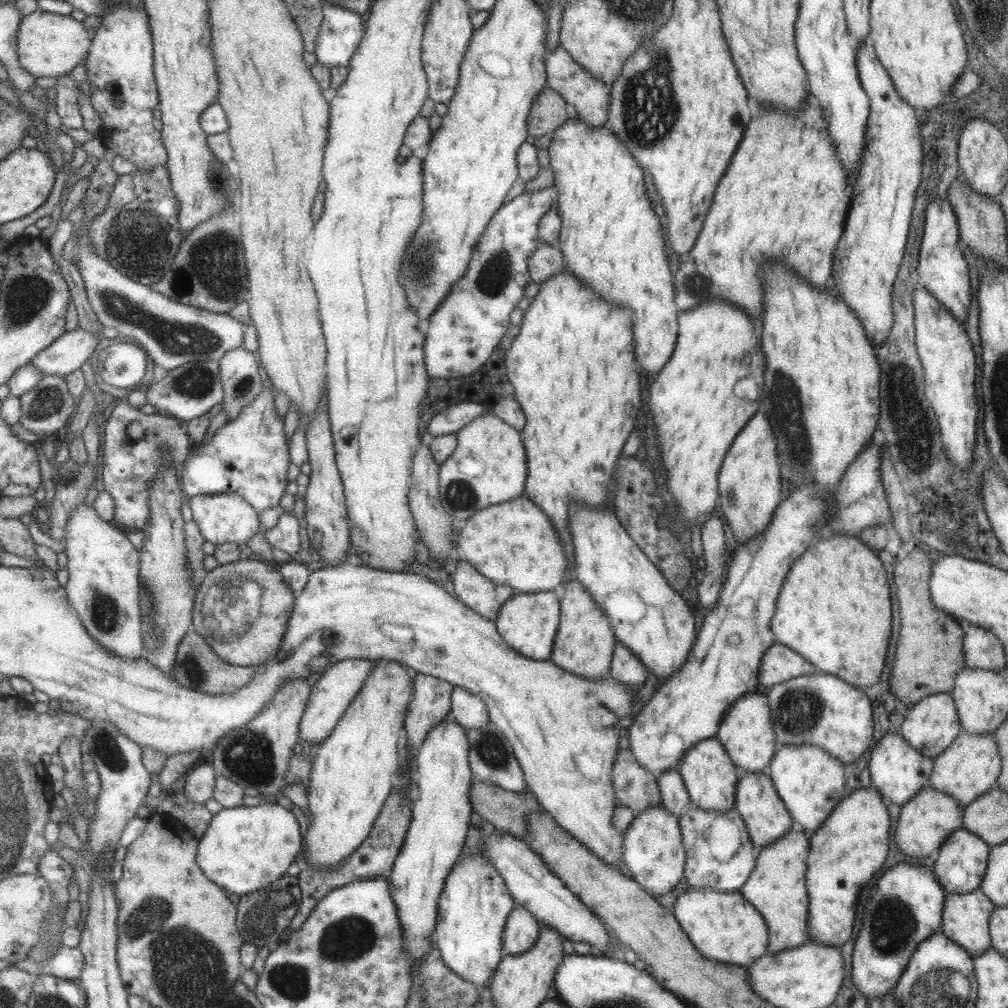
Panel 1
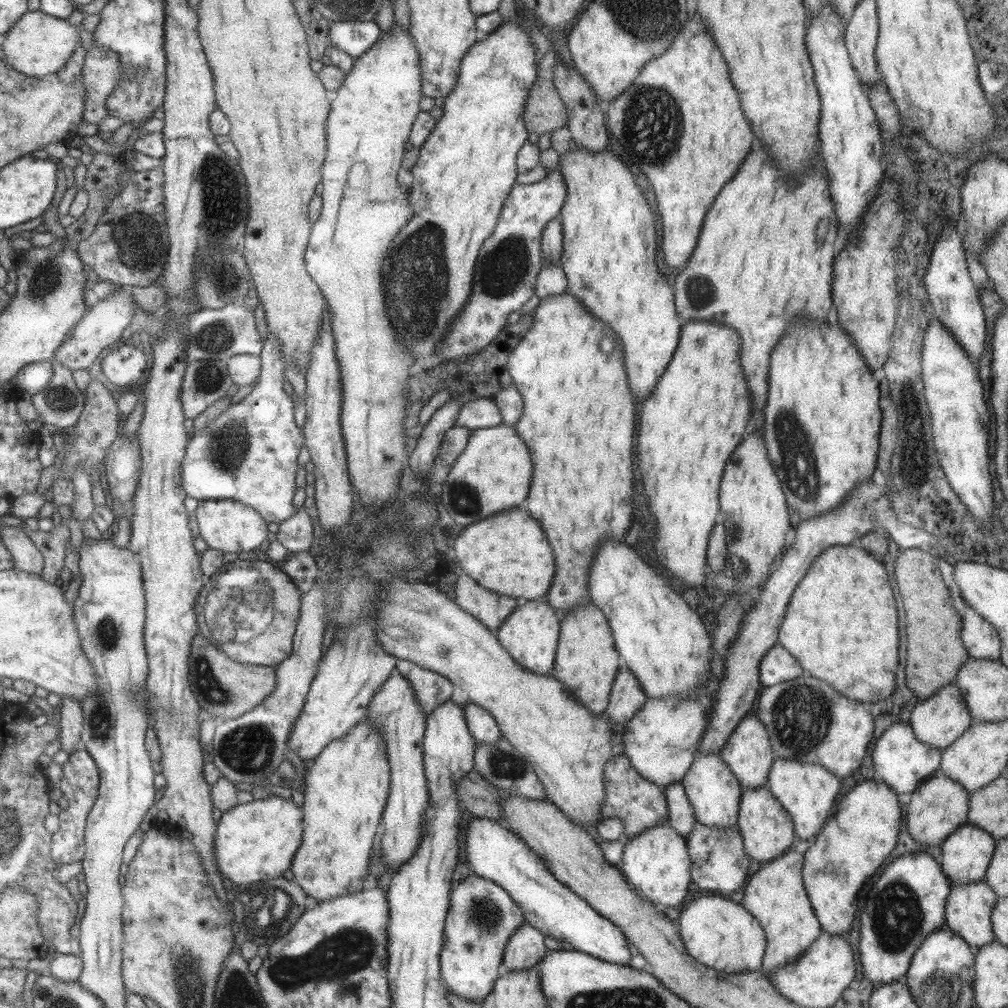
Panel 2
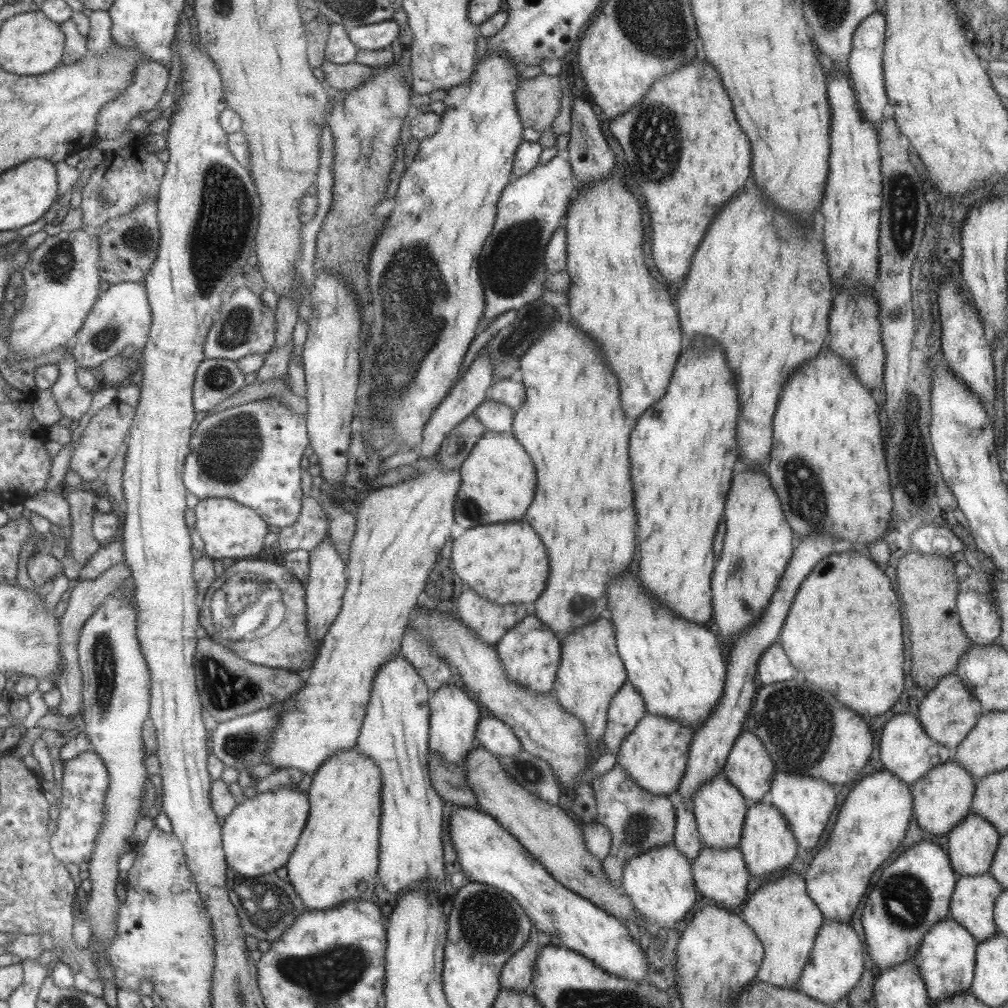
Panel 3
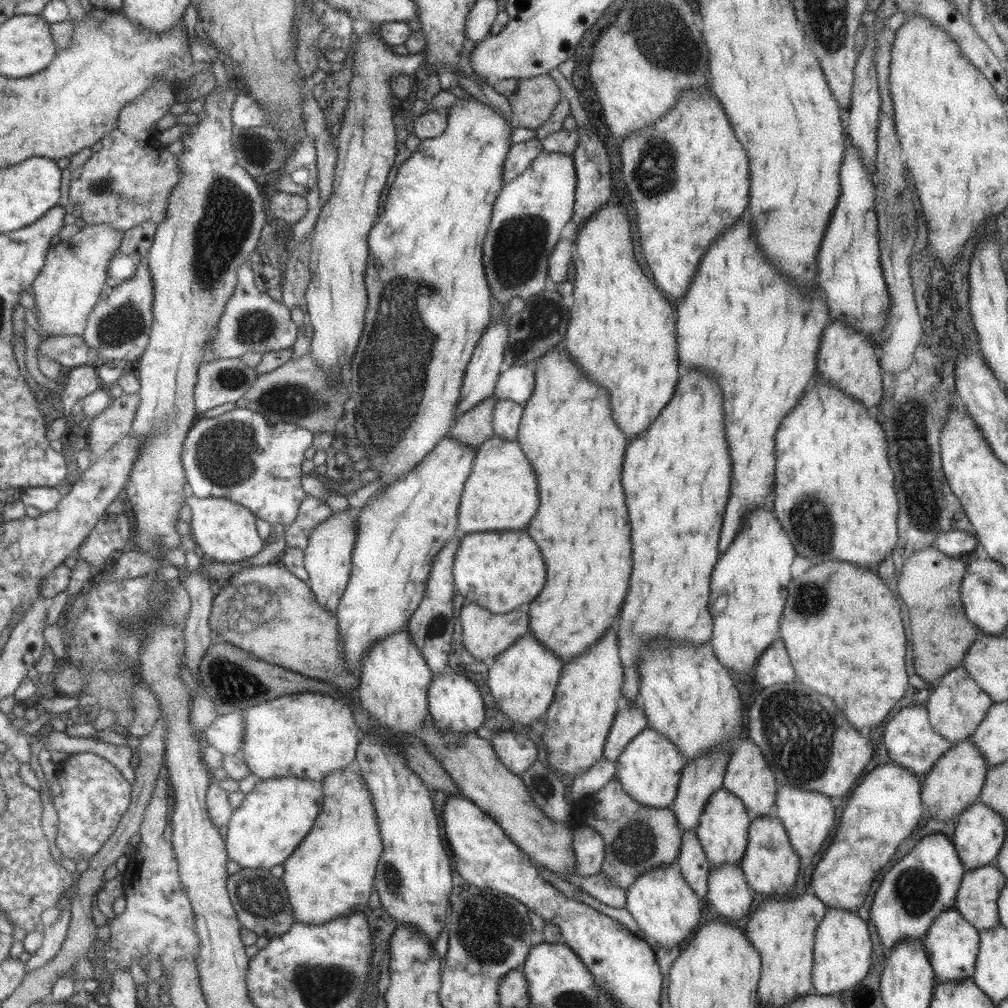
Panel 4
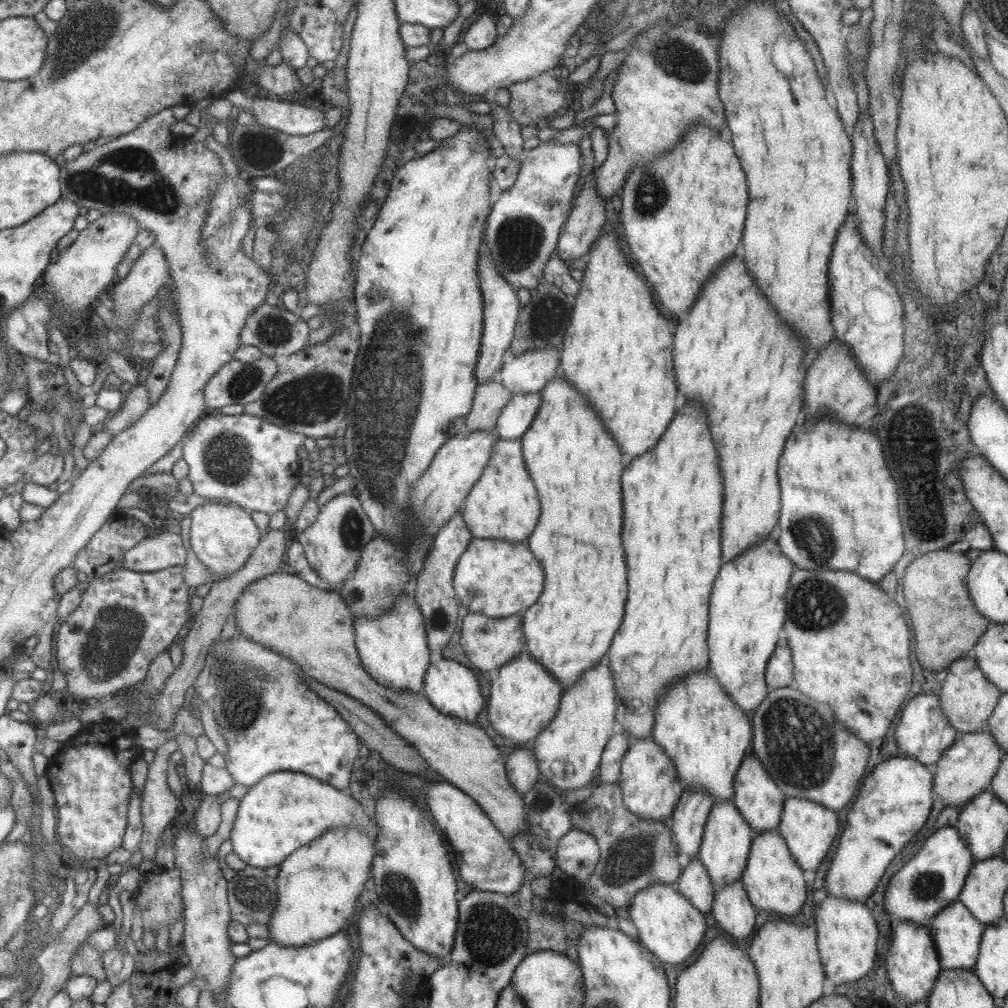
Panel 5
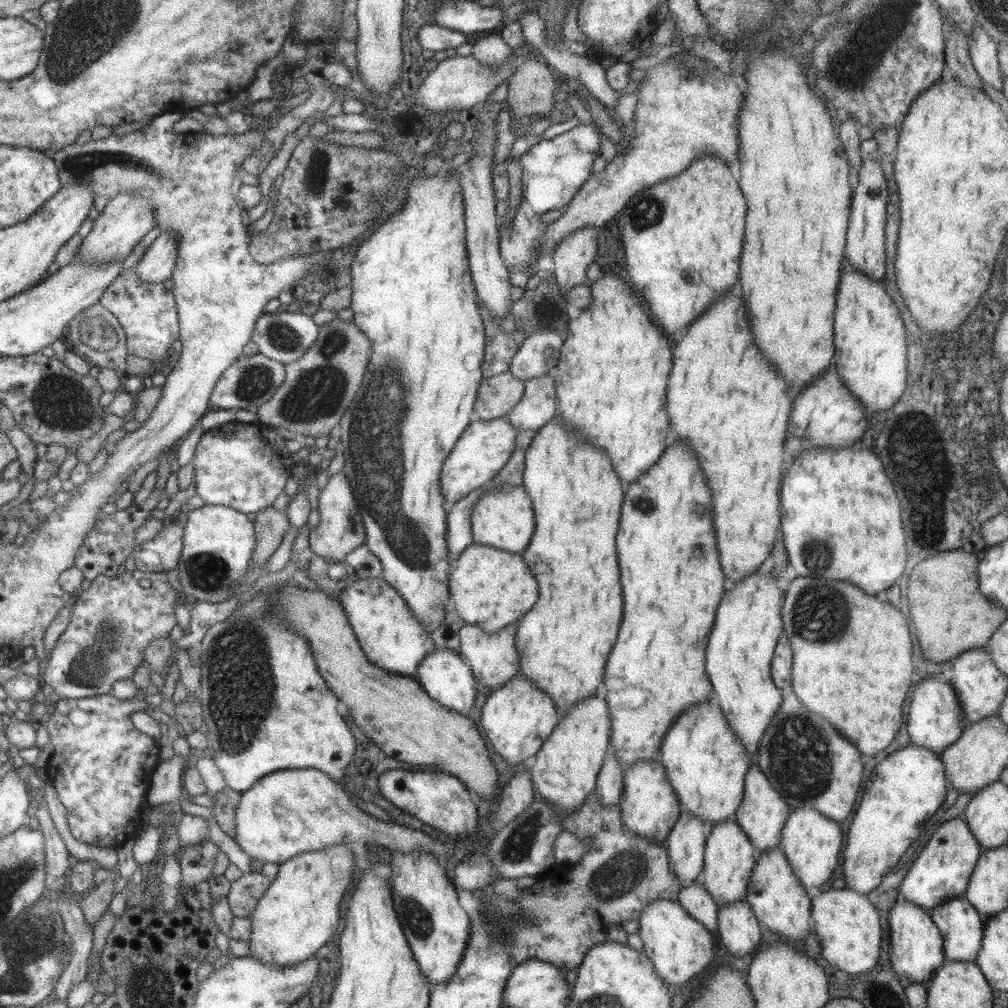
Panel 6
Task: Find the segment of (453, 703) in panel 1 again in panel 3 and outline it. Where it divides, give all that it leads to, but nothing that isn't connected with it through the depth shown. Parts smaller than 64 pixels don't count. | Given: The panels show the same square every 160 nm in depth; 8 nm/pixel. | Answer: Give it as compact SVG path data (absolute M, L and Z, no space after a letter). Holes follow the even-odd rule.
M480 716L475 726L475 737L478 746L491 754L510 756L519 752L521 742L511 728L494 716Z

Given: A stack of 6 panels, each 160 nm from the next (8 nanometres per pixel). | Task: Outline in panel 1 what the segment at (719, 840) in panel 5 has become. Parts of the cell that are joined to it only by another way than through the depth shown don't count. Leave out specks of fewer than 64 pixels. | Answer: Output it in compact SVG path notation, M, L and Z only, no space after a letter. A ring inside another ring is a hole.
M715 738L695 743L684 752L677 768L683 779L690 802L703 810L723 812L734 808L737 768L731 762L723 745Z

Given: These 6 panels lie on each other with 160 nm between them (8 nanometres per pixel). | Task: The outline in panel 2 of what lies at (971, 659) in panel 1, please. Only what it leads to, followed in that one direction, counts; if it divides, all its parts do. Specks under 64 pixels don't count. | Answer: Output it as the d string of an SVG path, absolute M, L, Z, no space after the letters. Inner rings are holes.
M967 608L962 617L960 639L968 659L995 660L1000 656L1000 639L995 628Z

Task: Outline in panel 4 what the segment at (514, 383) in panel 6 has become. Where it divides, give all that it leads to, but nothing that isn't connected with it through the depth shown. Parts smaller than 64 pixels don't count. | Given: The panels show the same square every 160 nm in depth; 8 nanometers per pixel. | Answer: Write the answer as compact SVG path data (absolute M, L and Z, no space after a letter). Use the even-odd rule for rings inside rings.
M491 396L483 399L471 410L459 414L455 422L449 427L446 436L460 442L460 444L470 446L470 448L476 448L485 442L494 434L492 412L496 402L497 399Z

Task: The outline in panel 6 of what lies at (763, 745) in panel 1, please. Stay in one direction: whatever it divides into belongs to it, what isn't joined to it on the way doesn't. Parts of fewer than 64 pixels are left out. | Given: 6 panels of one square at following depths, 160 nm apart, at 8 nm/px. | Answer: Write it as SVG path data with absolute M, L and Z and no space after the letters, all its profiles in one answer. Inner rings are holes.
M751 765L744 774L743 796L739 806L733 814L736 823L749 838L749 842L756 846L760 852L780 847L781 829L787 820L791 808L777 794L771 783L759 768Z

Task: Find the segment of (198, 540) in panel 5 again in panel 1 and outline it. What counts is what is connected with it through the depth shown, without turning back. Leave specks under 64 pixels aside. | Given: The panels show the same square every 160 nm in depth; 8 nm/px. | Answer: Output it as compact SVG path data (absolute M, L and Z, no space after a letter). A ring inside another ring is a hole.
M237 493L198 494L188 498L188 506L202 537L214 545L224 542L246 544L246 540L259 530L259 514Z

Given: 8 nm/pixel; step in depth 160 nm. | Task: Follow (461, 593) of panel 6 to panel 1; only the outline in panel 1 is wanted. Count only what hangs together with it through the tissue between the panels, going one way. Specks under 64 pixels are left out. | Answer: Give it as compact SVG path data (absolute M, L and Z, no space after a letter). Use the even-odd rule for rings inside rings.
M524 494L499 504L486 506L471 514L458 525L455 546L462 550L465 560L472 564L479 574L491 582L510 586L515 593L535 594L539 591L553 591L560 588L566 574L567 559L553 524Z

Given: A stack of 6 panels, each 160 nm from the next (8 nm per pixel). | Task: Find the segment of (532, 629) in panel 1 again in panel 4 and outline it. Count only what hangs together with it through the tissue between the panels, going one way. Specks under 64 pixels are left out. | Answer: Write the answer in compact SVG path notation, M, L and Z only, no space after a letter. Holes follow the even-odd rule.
M525 634L513 641L501 654L494 657L493 665L488 667L487 684L491 696L494 698L495 706L503 714L507 715L513 722L523 727L533 727L536 720L544 716L547 707L551 704L555 694L563 663L552 650L549 650L542 642L535 640L533 634Z

